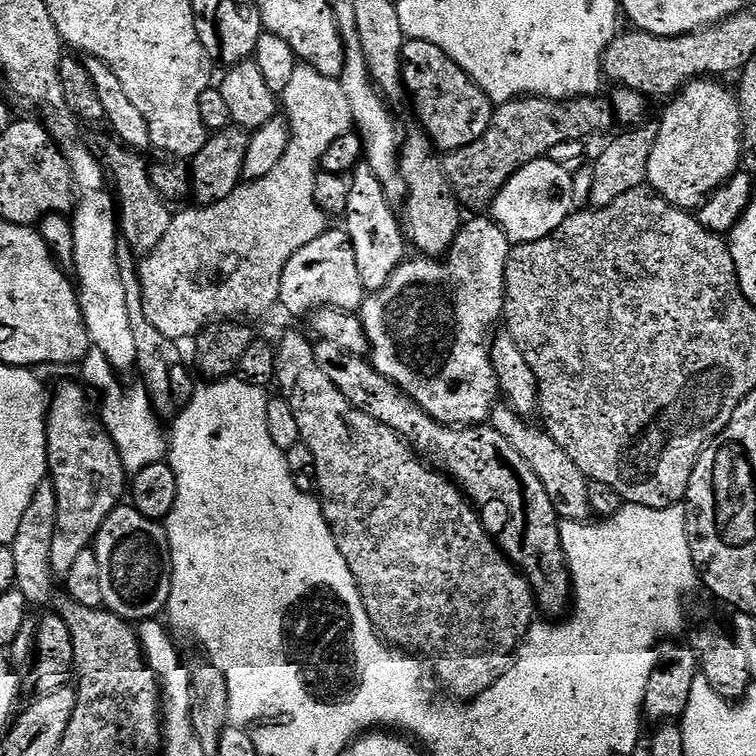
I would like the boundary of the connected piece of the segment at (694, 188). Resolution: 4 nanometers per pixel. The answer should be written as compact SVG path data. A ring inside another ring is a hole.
M697 78L689 80L679 92L675 93L671 97L668 109L664 112L664 117L661 118L660 124L656 128L657 140L653 144L653 148L650 150L649 164L648 164L648 177L647 183L650 185L653 192L658 196L664 197L669 204L673 204L675 208L682 208L685 210L699 209L700 205L724 183L725 180L729 180L731 176L735 176L738 169L742 164L742 137L740 135L740 102L728 88L723 88L721 81L716 78Z

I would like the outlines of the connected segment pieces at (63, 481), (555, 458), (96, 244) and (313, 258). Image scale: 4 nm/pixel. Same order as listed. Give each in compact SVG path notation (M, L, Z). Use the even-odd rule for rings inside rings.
M77 384L62 385L46 408L48 476L56 492L56 526L48 548L48 567L60 578L67 577L78 554L89 551L96 531L126 492L126 474L116 448L101 421L88 413L85 389Z
M507 406L493 407L490 417L491 427L501 432L510 442L510 446L518 450L520 457L531 466L534 474L538 474L557 517L560 520L587 521L593 515L588 497L590 483L588 477L582 474L582 470L578 470L578 466L574 466L570 454L566 454L566 450L562 450L562 446L558 446L558 442L554 442L552 436L539 427L531 428L528 423L527 419L518 418L516 413Z
M70 142L66 146L63 145L62 151L66 156L69 168L72 172L73 183L76 187L76 203L72 212L72 224L64 214L49 214L39 221L38 231L40 237L48 243L48 249L52 251L53 256L61 265L68 266L73 262L76 276L77 296L79 298L80 312L83 314L84 328L87 330L89 343L93 349L101 351L109 360L109 366L114 368L117 373L124 374L124 371L135 369L135 350L134 350L134 334L132 328L133 317L130 314L130 306L128 304L128 294L126 286L120 274L120 266L118 264L118 246L119 229L118 217L115 209L115 199L113 195L105 188L99 186L98 183L90 180L103 179L104 171L99 159L96 159L88 152L87 148L76 142Z
M329 230L288 259L280 278L279 307L296 316L307 317L317 308L331 306L341 310L356 310L363 305L366 290L362 278L358 278L358 264L354 262L354 250L343 231Z

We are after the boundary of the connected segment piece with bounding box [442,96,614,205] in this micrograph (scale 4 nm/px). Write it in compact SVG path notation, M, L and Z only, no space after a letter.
M521 96L499 105L483 134L468 146L443 157L444 174L453 192L465 205L487 205L509 176L530 162L545 159L555 145L571 140L583 141L591 132L606 131L614 124L612 105L607 99L600 99L578 96L574 100L547 100L541 96Z

